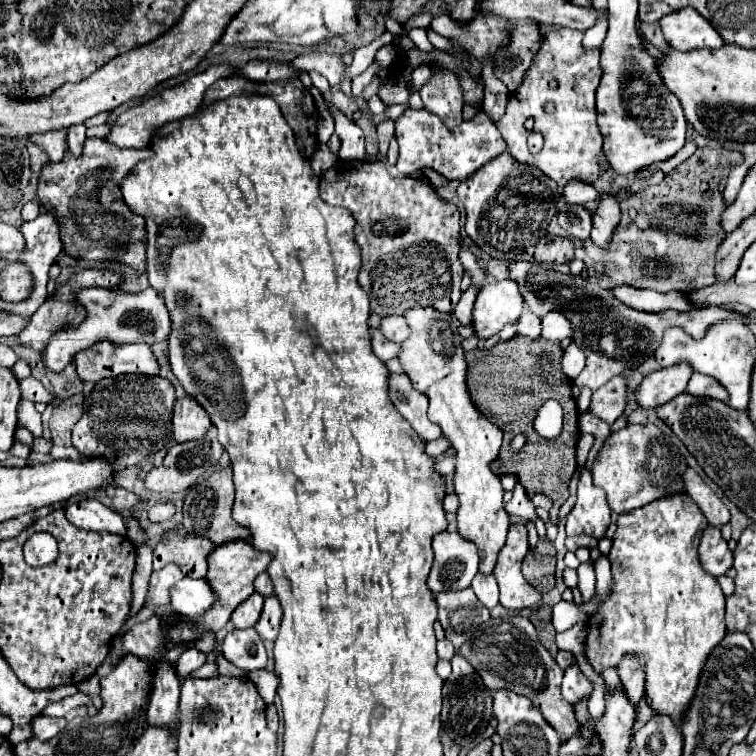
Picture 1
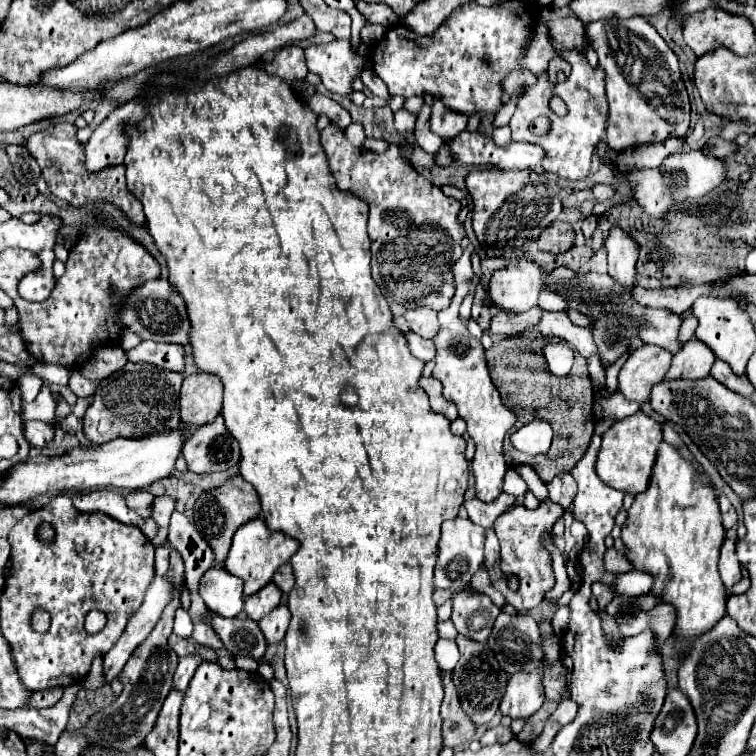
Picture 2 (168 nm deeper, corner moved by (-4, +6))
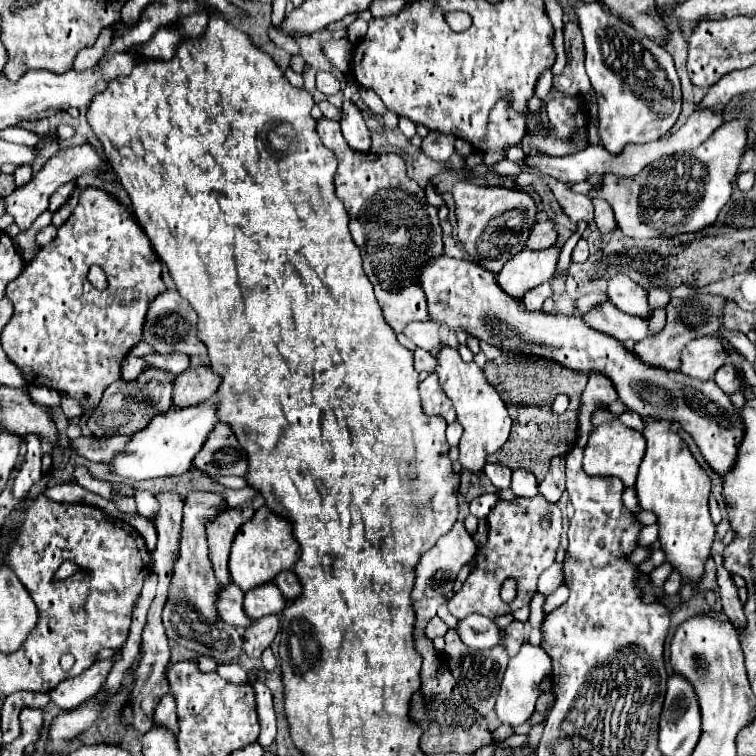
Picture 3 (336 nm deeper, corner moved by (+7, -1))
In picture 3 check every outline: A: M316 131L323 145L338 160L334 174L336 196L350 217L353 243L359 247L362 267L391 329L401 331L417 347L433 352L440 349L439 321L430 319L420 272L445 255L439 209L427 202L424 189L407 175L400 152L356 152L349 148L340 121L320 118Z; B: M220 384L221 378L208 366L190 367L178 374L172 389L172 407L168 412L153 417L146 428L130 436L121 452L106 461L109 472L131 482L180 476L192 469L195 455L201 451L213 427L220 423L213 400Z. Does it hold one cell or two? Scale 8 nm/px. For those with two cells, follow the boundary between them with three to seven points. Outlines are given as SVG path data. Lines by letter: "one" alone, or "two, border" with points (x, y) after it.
A: two, border (430, 319), (412, 319), (401, 330)
B: two, border (212, 398), (189, 407), (172, 407)

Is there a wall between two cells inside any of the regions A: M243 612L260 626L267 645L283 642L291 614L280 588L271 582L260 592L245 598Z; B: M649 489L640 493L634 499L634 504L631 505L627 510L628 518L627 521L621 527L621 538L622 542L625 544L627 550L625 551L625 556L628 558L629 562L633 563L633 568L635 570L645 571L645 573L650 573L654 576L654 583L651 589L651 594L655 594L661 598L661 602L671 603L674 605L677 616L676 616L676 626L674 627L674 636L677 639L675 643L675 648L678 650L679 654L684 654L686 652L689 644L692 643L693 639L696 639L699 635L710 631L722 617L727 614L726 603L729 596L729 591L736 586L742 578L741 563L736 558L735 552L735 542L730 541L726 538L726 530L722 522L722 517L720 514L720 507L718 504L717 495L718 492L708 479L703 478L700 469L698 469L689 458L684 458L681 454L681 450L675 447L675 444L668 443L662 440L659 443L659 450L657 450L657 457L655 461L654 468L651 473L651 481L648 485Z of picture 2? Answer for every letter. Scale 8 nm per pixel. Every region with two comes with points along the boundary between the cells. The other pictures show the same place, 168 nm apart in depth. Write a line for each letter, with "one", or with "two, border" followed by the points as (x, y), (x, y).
A: two, border (284, 601), (270, 611), (257, 622)
B: two, border (725, 537), (720, 546), (718, 572), (720, 580), (728, 591)

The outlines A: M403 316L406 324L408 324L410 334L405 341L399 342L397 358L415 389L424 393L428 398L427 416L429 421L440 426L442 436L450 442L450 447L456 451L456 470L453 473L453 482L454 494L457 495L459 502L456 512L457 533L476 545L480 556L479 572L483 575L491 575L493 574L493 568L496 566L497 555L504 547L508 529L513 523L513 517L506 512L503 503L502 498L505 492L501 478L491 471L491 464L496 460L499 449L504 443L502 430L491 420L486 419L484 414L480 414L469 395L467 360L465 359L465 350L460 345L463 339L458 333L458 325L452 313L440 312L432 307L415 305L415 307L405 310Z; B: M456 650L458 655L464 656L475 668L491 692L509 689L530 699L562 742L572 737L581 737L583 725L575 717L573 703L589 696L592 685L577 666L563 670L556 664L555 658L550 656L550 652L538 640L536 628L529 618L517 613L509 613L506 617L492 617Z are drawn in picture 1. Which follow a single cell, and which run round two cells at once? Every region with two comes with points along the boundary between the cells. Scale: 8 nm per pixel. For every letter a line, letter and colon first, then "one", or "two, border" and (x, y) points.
A: one
B: two, border (565, 670), (560, 684), (560, 692), (572, 704)

